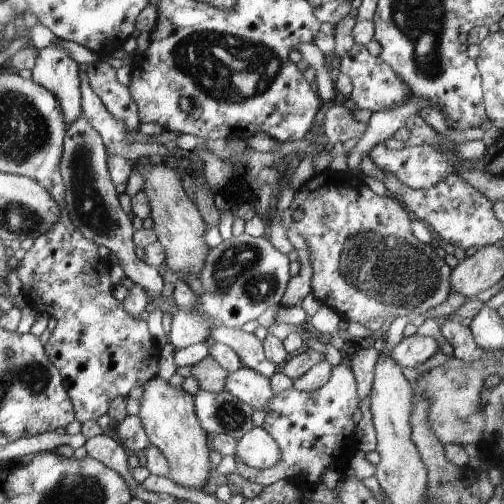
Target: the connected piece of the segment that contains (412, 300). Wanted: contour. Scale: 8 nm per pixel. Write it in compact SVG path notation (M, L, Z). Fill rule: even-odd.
M327 168L322 172L315 172L314 176L310 178L305 184L295 192L291 206L282 212L282 226L288 230L296 230L306 242L308 242L308 250L310 250L310 262L312 262L313 276L311 279L312 294L316 299L325 306L336 310L343 320L359 323L360 325L366 324L368 320L377 318L396 318L402 316L418 316L428 312L428 310L442 304L450 292L450 274L451 269L446 264L445 260L440 258L433 245L428 245L420 242L412 234L411 222L412 215L408 212L394 197L379 196L374 194L364 182L362 178L355 174L347 172L336 172ZM296 210L302 210L304 217L300 221L294 221L293 213Z

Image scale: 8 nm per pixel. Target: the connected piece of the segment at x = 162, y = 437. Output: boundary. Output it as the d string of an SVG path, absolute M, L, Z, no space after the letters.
M155 377L142 386L144 394L140 398L142 428L148 436L149 444L154 444L166 458L170 472L168 478L179 486L203 490L210 478L211 462L208 432L200 426L195 414L193 396L182 387L174 387L168 381Z

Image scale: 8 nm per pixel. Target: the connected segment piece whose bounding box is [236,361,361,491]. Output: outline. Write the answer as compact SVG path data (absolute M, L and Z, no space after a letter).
M347 361L340 364L340 366L334 367L330 381L315 392L298 391L293 387L278 392L278 394L275 394L268 400L268 404L264 408L266 419L261 428L264 428L278 444L280 448L280 461L276 466L263 470L248 467L246 464L242 464L242 462L237 462L236 472L245 480L260 484L263 487L275 484L283 479L290 480L292 483L299 485L303 491L316 486L316 484L320 484L318 482L322 482L321 476L324 470L335 466L336 460L345 454L347 447L355 440L357 425L354 424L353 414L359 408L360 402L357 383Z

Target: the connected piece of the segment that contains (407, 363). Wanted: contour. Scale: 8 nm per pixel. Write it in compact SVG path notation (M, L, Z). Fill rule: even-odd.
M417 334L404 337L392 350L390 358L402 368L416 368L432 358L440 350L434 338L419 336Z

